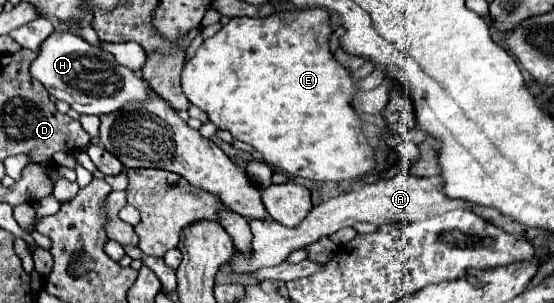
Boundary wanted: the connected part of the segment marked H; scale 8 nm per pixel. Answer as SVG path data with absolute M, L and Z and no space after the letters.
M55 31L41 45L41 51L31 65L31 75L45 83L55 99L63 99L75 111L91 115L117 113L127 103L147 101L151 93L157 95L137 71L119 65L111 53L89 45L83 37L69 31Z

